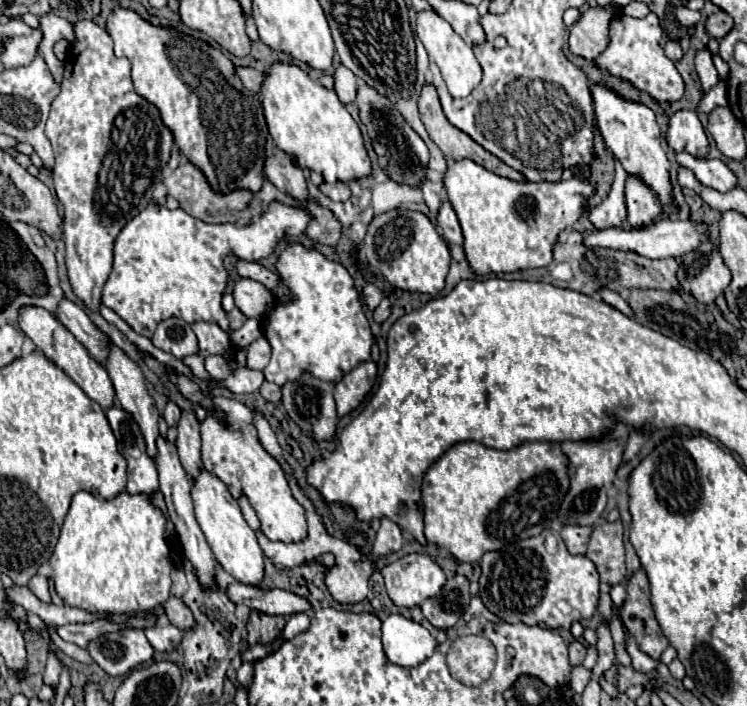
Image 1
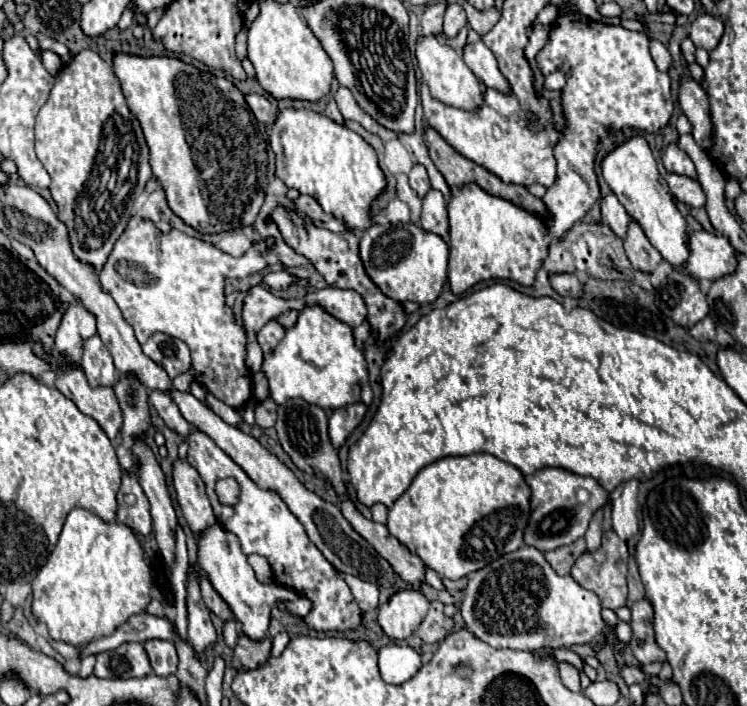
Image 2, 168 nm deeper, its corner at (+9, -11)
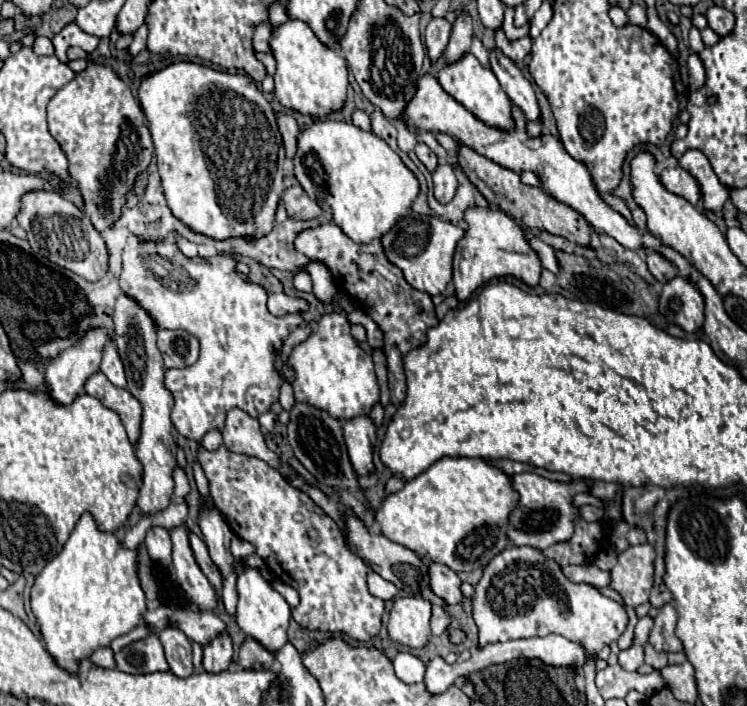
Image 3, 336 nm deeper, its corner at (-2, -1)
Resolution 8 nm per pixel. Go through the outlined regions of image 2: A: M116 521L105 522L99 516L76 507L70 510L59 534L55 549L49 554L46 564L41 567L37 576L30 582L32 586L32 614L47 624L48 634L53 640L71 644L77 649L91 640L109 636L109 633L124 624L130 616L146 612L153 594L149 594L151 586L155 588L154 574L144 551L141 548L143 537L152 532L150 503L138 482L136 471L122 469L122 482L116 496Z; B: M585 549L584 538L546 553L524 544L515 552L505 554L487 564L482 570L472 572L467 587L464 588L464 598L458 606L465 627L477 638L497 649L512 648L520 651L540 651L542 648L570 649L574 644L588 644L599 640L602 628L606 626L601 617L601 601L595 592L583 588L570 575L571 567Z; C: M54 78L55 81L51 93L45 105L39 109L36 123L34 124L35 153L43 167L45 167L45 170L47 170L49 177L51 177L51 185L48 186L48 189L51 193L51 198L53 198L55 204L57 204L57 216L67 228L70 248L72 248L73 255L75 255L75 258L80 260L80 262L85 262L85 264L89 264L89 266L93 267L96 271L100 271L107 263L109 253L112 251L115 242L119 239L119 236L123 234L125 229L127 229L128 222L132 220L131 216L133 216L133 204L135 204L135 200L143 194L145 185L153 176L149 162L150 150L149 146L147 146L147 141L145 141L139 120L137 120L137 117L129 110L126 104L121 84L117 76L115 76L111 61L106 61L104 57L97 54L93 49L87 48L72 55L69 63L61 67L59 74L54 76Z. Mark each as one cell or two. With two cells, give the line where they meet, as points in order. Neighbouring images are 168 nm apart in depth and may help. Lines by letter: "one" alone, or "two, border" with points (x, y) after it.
A: two, border (116, 521), (126, 523), (141, 537)
B: two, border (545, 553), (544, 557), (560, 575), (569, 575)
C: one

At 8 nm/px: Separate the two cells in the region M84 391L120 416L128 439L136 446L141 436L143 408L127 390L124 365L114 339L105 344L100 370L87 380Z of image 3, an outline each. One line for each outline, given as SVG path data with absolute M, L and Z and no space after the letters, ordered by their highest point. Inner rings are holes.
M109 339L107 344L105 344L99 371L102 372L114 386L127 389L124 365L122 365L122 361L120 360L114 339Z
M98 371L87 380L84 386L85 393L94 398L98 398L106 408L114 410L122 419L126 434L133 446L136 446L141 436L141 423L143 408L140 402L128 392L127 389L121 389Z

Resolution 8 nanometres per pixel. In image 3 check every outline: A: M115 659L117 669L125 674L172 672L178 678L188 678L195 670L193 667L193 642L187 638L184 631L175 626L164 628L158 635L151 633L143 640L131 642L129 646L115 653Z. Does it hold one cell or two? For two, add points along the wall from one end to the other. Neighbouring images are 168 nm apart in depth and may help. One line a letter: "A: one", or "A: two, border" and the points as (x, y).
A: two, border (158, 635), (157, 637), (161, 643), (169, 671)

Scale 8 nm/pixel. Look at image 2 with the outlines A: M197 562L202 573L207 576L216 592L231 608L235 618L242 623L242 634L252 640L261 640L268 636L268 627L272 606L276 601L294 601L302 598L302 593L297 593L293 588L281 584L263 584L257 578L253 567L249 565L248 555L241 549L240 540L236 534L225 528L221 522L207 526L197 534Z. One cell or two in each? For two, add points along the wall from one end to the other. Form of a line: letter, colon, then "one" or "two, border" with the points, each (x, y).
A: one

